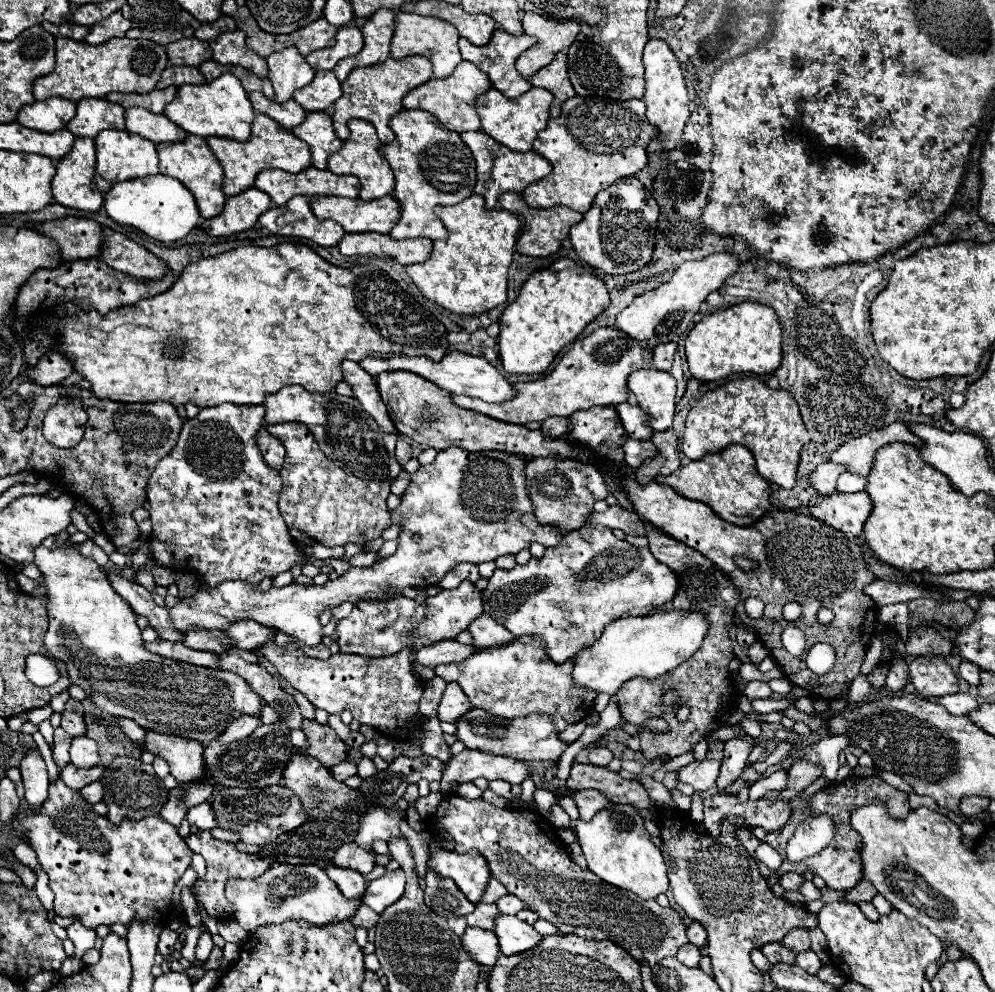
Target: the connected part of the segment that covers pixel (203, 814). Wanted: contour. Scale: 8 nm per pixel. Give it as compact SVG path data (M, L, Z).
M202 802L192 808L192 824L202 828L202 830L212 830L216 828L216 814L208 802Z

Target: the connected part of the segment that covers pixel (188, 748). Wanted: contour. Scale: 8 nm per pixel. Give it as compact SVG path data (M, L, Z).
M146 732L146 750L166 758L170 764L170 774L180 784L206 780L204 744L180 736Z

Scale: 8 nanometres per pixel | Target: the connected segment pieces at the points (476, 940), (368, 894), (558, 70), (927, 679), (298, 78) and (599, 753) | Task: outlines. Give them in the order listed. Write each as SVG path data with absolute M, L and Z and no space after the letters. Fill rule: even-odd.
M466 928L462 936L462 944L464 944L464 950L472 956L472 960L476 960L482 966L494 966L500 956L498 938L492 930Z
M394 870L394 872L386 872L382 878L372 880L364 892L364 904L370 906L376 912L382 912L384 908L388 908L390 904L394 904L396 900L402 898L404 894L404 872L402 870Z
M558 52L556 58L546 68L538 70L530 78L530 84L544 88L544 90L554 94L554 102L552 102L552 110L550 110L552 118L560 116L560 108L562 108L564 100L568 100L576 94L570 80L568 80L568 68L566 68L566 54L564 52Z
M918 656L910 662L910 682L924 698L942 698L958 692L958 676L942 656Z
M294 46L270 54L266 62L268 62L268 78L274 86L278 102L290 100L296 90L304 88L314 78L314 70L304 60L304 56L296 52Z
M596 746L596 748L590 748L590 764L596 764L596 766L608 766L608 762L614 758L614 754L608 750L608 748L602 748L602 746Z

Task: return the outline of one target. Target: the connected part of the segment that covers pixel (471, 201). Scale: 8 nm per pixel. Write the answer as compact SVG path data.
M472 194L454 206L436 206L436 216L448 230L446 240L436 240L432 256L422 264L406 266L420 292L454 314L482 314L506 302L508 266L520 236L520 216L506 210L486 210L484 198Z

